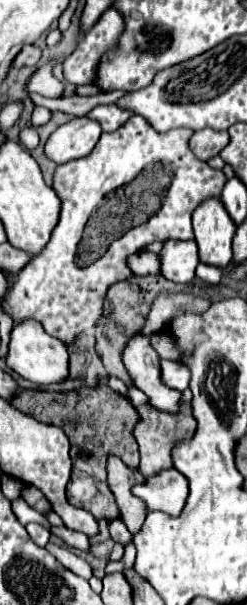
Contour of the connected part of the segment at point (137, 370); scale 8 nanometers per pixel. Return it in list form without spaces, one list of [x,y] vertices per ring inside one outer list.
[[[137,333],[129,337],[125,349],[123,349],[123,365],[133,379],[133,385],[141,389],[147,397],[149,403],[157,409],[165,409],[169,413],[179,411],[179,391],[169,391],[161,383],[161,369],[159,369],[159,355],[151,347],[149,335]]]

